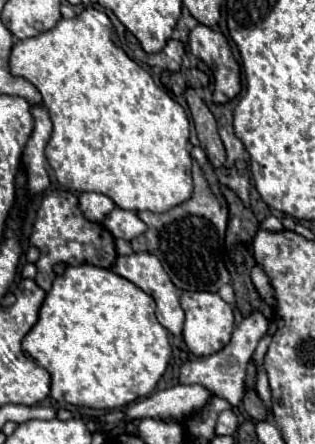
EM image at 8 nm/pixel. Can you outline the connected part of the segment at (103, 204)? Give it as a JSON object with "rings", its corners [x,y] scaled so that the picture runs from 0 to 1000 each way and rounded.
{"rings":[[[257,435],[251,462],[263,471],[263,484],[302,502],[327,502],[333,484],[365,471],[365,457],[340,439],[321,439],[321,435]]]}

